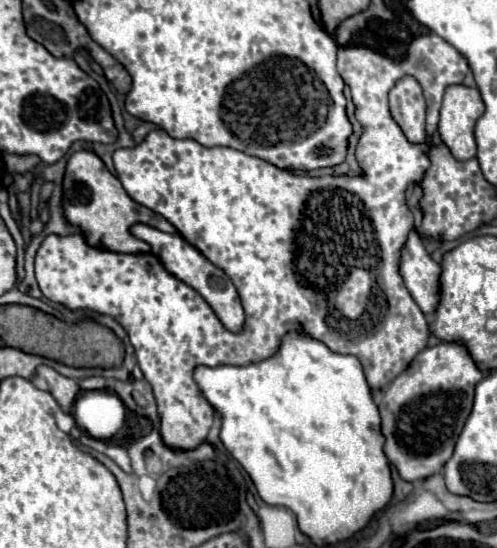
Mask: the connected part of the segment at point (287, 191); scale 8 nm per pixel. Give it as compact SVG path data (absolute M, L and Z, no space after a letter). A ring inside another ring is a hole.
M429 33L429 35L421 35L417 39L411 41L407 53L403 59L395 61L387 55L375 53L373 49L367 47L339 47L337 51L337 71L341 75L341 79L345 81L345 85L351 89L351 97L355 103L355 117L363 127L363 133L357 141L355 147L355 159L359 163L359 167L363 169L361 175L357 177L349 177L349 175L325 175L325 177L309 177L304 175L304 171L295 171L287 169L279 169L259 157L251 157L245 155L237 149L231 147L203 147L201 143L193 141L193 139L173 139L167 131L157 129L151 131L145 141L133 149L117 149L113 155L113 165L117 171L117 177L121 181L121 185L125 187L125 191L129 193L129 197L133 201L137 201L139 205L145 205L147 209L153 209L155 213L163 215L179 233L183 233L183 239L191 245L195 245L213 265L217 265L219 269L223 269L227 273L227 277L233 281L233 285L239 291L241 297L241 305L245 309L245 327L239 333L231 333L225 327L221 327L221 321L215 321L213 311L201 311L195 309L195 303L187 303L187 287L171 287L171 281L165 281L165 277L157 277L157 267L155 265L139 265L137 257L125 257L123 253L113 253L113 251L105 251L105 249L97 249L97 247L89 247L85 243L85 239L81 239L79 233L75 235L67 235L67 237L59 237L59 235L47 235L43 239L43 243L37 249L35 255L35 279L39 283L41 293L51 299L57 301L69 309L91 309L103 315L111 315L119 321L119 325L127 331L129 341L135 349L135 357L137 363L143 371L145 381L151 385L155 401L157 401L157 409L159 409L159 417L161 417L161 437L165 441L165 445L173 447L173 449L195 449L197 445L201 445L207 437L207 431L213 423L213 407L209 407L209 403L205 403L205 397L201 395L201 391L197 391L197 385L193 383L193 367L197 367L197 363L205 363L209 367L217 367L217 365L241 365L241 363L253 363L253 359L265 359L265 355L273 355L273 351L277 351L277 343L281 343L281 335L285 335L287 329L301 329L307 335L311 335L313 339L323 341L331 351L343 353L343 355L355 355L361 365L363 365L363 373L365 379L369 383L369 387L373 389L383 389L389 381L393 381L401 371L405 371L405 367L415 359L415 355L419 351L423 351L427 347L427 339L429 339L429 329L427 329L427 319L423 315L423 311L417 307L417 303L413 301L413 297L409 295L407 287L401 283L401 275L397 271L397 259L399 259L399 251L401 251L401 243L405 243L405 235L413 229L413 215L405 203L405 191L409 187L409 183L413 181L421 181L425 171L429 169L431 161L429 161L429 149L431 149L431 137L435 135L437 129L437 119L439 119L439 109L441 109L441 95L445 93L445 87L455 85L455 83L463 83L463 77L469 73L469 67L465 63L465 59L461 59L461 55L457 55L457 51L445 43L441 37ZM411 75L415 77L425 93L427 99L427 141L425 143L411 143L401 127L395 123L395 119L389 113L389 101L387 101L387 93L389 89L395 85L397 79Z

